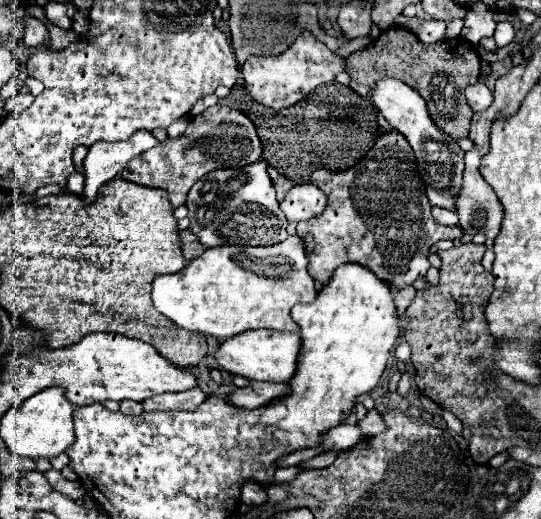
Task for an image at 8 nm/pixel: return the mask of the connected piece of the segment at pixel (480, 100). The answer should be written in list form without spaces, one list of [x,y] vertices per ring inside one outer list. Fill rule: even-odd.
[[[476,82],[466,88],[466,100],[474,112],[480,112],[492,104],[492,92],[486,88],[484,82]]]

